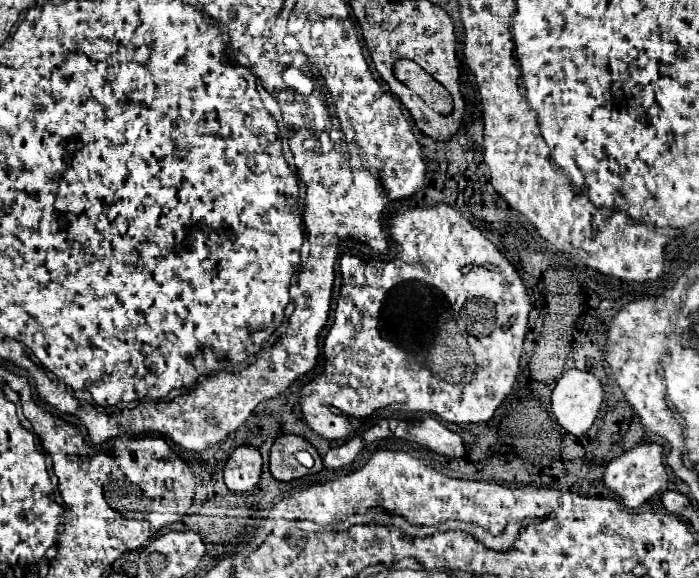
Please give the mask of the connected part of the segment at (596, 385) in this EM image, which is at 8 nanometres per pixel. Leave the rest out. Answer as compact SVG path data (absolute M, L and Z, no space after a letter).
M568 370L558 382L556 382L556 388L552 392L552 412L554 416L558 418L560 426L574 434L574 436L584 436L592 422L596 420L596 414L600 412L602 408L602 402L604 402L604 386L602 382L590 372L590 370Z

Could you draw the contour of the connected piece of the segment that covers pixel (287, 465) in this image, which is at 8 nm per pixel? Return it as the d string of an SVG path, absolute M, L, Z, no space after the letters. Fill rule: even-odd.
M284 434L284 436L280 436L280 438L274 440L272 450L270 450L270 472L272 472L272 476L276 480L288 482L288 480L294 480L294 478L302 478L302 476L308 476L308 474L316 474L322 468L324 468L322 466L322 458L314 450L314 446L310 442L306 442L302 436ZM298 450L308 450L314 456L314 460L316 460L314 468L304 468L294 458L294 454Z

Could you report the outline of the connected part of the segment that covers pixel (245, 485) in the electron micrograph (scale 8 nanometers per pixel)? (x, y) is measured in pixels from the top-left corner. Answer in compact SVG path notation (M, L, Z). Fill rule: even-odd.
M238 446L226 466L224 482L232 492L246 492L256 486L262 474L262 456L254 446Z

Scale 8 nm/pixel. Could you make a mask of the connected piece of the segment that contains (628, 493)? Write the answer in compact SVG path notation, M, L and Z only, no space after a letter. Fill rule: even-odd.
M638 444L630 450L626 450L622 456L614 458L606 472L604 472L604 484L606 488L614 490L616 496L622 498L624 506L628 508L638 508L642 506L646 500L650 500L654 494L662 492L668 484L668 474L666 474L666 466L664 466L664 446L660 444Z

